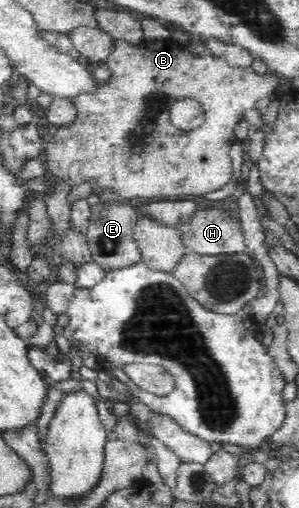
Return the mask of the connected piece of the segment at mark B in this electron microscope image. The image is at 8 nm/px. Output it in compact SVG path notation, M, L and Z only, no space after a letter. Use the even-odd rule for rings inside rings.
M172 38L165 39L143 39L140 43L131 44L127 40L114 39L112 44L111 54L106 58L105 64L111 68L111 78L107 82L97 80L94 84L92 91L83 91L78 95L72 96L70 101L73 103L73 108L77 111L77 117L72 120L71 124L65 125L54 131L48 141L45 143L44 158L43 161L47 167L47 177L51 182L51 186L55 186L57 181L60 181L63 177L69 177L71 179L71 186L79 184L80 182L95 182L95 192L93 194L98 197L104 193L105 190L110 190L112 193L119 195L120 197L131 198L153 198L153 200L175 200L175 196L202 196L207 192L213 192L214 190L221 190L225 188L231 180L233 180L233 162L231 161L230 148L235 137L235 126L241 122L244 118L244 114L247 110L255 108L255 104L262 98L265 98L272 93L278 93L278 86L283 81L279 73L275 71L267 71L266 73L258 73L253 69L252 65L231 65L227 63L227 59L219 56L215 56L210 53L193 54L189 52L186 46L179 44ZM186 98L194 98L199 101L204 109L204 121L201 126L192 128L191 130L178 129L170 119L171 106L175 104L175 101L183 100Z

